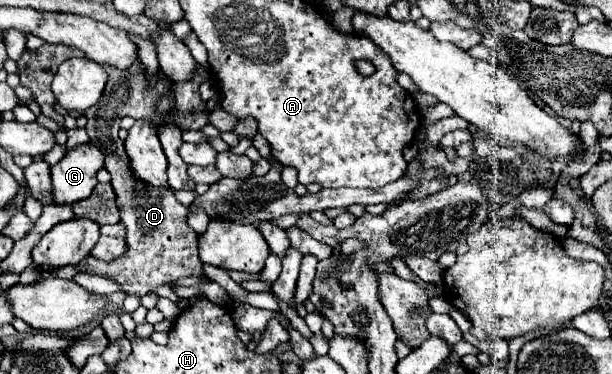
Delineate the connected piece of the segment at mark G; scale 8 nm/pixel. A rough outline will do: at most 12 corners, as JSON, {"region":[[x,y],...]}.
{"region":[[79,144],[51,166],[57,204],[89,198],[105,154]]}

